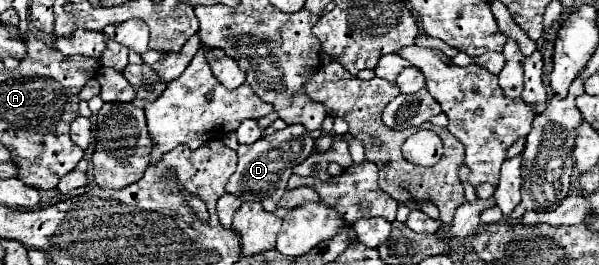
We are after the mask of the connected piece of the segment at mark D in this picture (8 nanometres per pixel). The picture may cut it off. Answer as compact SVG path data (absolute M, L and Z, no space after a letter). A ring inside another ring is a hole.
M288 125L284 131L268 135L254 145L240 145L238 169L230 177L226 185L226 193L242 197L242 201L258 201L266 211L274 211L278 207L280 197L286 191L288 177L292 175L292 167L296 167L306 157L310 157L312 147L314 147L314 139L308 135L308 131L302 125Z

